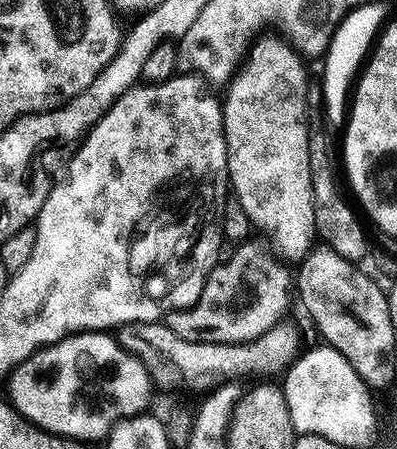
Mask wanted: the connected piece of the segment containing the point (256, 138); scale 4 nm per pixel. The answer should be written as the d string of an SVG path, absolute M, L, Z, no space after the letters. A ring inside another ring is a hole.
M267 34L248 46L241 66L226 84L227 96L221 99L227 178L252 228L268 235L279 258L302 261L317 239L309 169L308 64L286 38Z

